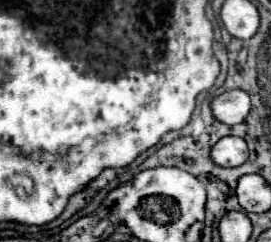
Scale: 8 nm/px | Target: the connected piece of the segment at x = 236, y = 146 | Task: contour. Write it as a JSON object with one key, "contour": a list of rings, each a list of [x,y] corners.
{"contour":[[[224,136],[220,138],[210,152],[210,158],[224,168],[234,168],[240,166],[248,160],[248,148],[246,142],[238,136]]]}

